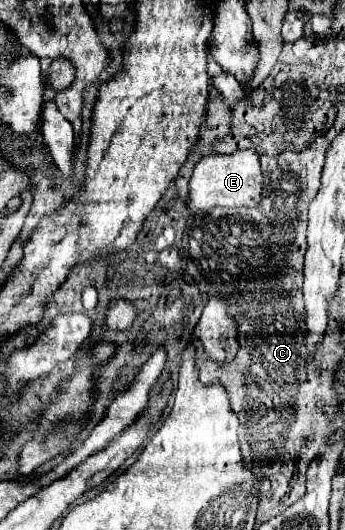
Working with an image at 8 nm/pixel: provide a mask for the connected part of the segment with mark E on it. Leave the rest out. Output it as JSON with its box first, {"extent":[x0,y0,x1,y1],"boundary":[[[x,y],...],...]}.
{"extent":[191,150,263,212],"boundary":[[[237,150],[229,156],[211,154],[195,164],[191,176],[191,212],[209,212],[213,208],[255,208],[261,202],[263,192],[263,170],[259,154],[255,150]]]}

